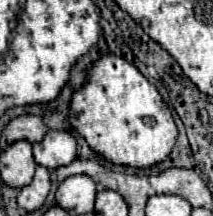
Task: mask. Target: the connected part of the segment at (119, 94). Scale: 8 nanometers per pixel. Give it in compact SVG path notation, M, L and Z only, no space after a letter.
M102 56L90 68L86 86L72 96L70 124L98 156L132 168L152 168L164 162L178 138L170 108L158 90L122 56Z

